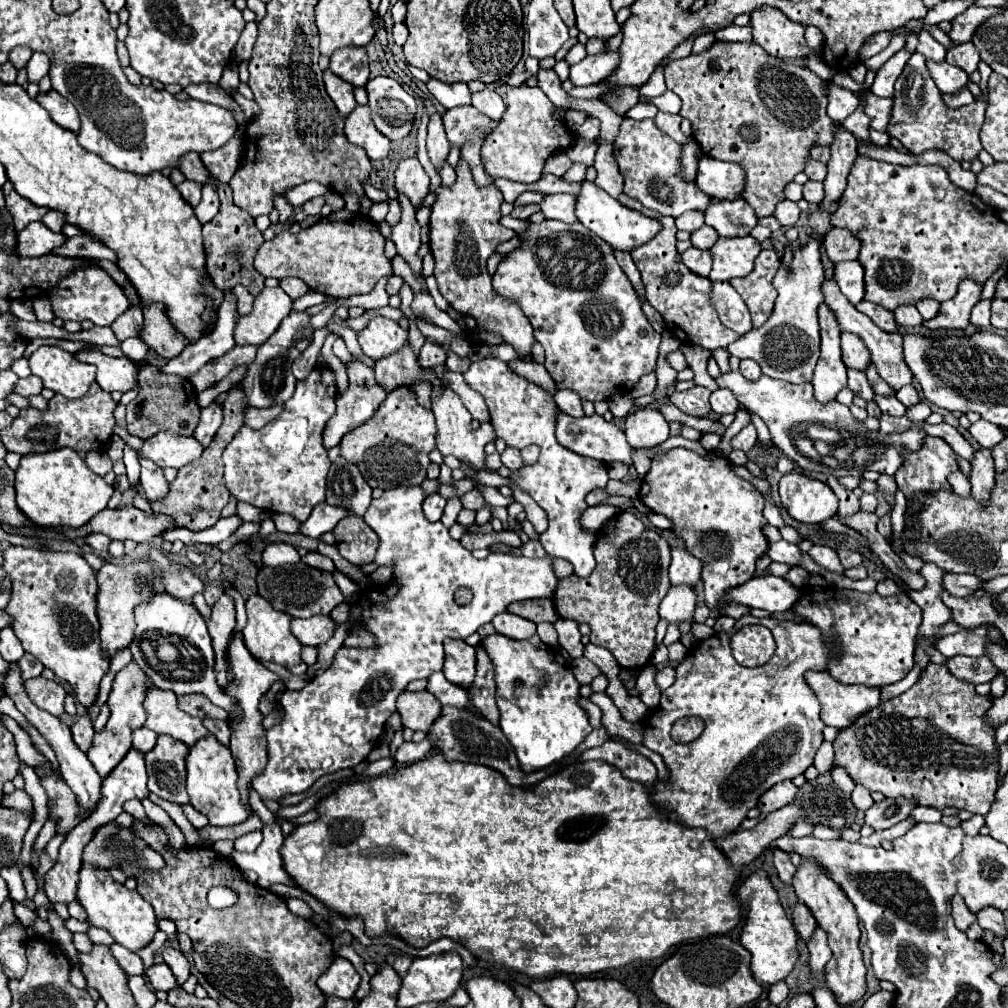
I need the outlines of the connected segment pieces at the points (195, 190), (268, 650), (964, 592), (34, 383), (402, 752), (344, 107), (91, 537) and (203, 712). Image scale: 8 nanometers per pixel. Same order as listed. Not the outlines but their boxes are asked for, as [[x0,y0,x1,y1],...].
[[177,180,201,208],[243,594,301,668],[943,574,985,596],[13,376,43,396],[395,737,432,764],[323,70,355,116],[85,534,109,554],[179,696,227,718]]

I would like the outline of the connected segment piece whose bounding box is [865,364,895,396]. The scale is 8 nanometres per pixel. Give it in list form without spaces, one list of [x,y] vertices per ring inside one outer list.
[[[873,364],[867,368],[865,374],[867,374],[869,384],[871,384],[871,388],[873,388],[875,394],[879,394],[879,396],[893,396],[893,394],[895,394],[895,390],[893,390],[891,386],[887,386],[885,380],[875,372],[875,366],[873,366]]]

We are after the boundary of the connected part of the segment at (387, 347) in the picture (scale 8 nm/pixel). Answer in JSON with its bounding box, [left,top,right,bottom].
[357,316,407,360]

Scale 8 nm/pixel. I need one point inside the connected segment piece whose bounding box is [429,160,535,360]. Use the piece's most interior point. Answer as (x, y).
(465, 229)

